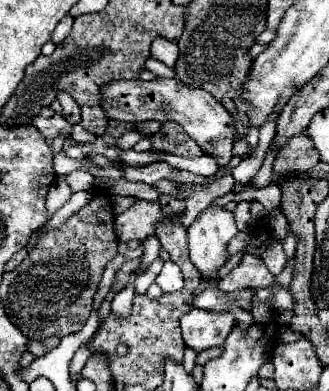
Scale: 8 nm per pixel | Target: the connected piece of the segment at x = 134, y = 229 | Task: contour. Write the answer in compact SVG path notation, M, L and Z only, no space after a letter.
M138 199L130 209L114 217L114 233L120 241L142 241L148 235L154 235L154 225L162 219L160 203Z

